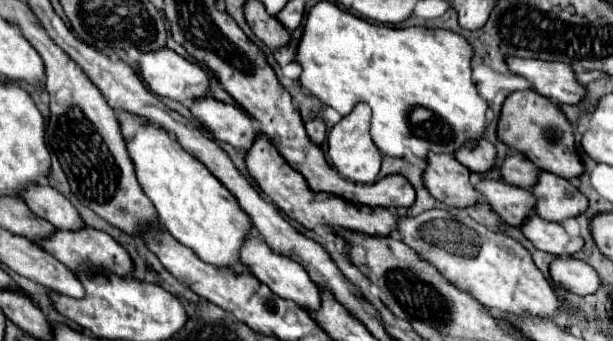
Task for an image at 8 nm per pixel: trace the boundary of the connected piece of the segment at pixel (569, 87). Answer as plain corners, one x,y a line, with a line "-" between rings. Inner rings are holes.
507,58
507,68
513,74
527,78
533,90
547,96
555,104
577,104
583,98
583,88
577,84
573,70
563,62
539,62
535,58

